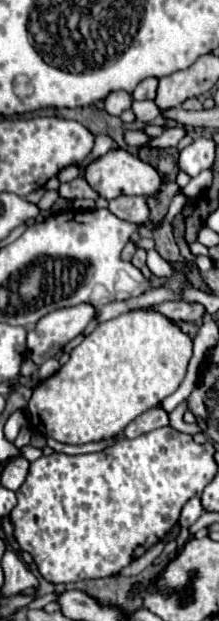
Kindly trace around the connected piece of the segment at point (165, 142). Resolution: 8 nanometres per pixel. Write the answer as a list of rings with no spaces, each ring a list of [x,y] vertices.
[[[175,127],[175,129],[165,129],[159,137],[151,137],[145,147],[151,149],[161,149],[161,147],[175,147],[181,139],[185,137],[185,129]]]

